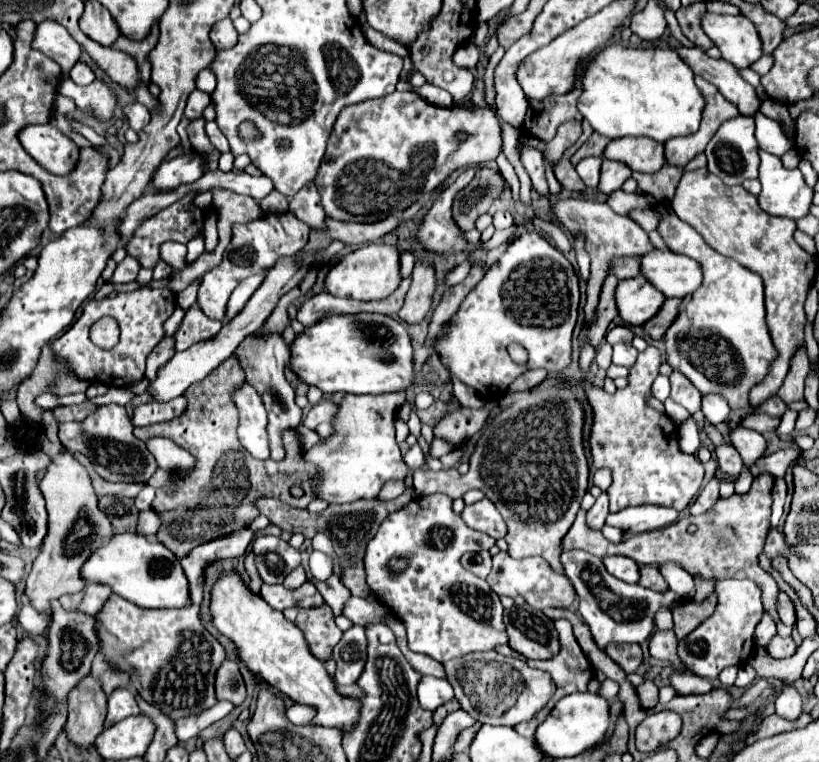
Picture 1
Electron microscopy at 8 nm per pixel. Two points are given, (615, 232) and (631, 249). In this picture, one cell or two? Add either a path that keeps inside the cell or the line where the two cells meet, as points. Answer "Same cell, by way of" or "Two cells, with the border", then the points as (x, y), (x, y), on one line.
Same cell, by way of (623, 241)

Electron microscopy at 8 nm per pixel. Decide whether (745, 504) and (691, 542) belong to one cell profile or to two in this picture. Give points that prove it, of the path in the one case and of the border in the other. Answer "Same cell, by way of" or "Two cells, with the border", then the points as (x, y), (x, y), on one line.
Same cell, by way of (720, 527)

